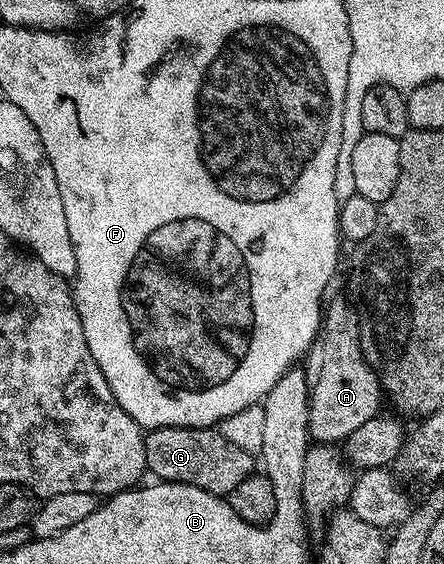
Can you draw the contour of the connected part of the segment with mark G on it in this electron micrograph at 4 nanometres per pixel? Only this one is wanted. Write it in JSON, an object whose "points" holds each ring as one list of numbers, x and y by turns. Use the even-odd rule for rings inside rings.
{"points":[[155,427,145,432,146,469,155,480,164,483,187,483,219,497,228,497,244,477,255,474,255,456,239,449,222,436,221,430,209,427]]}

